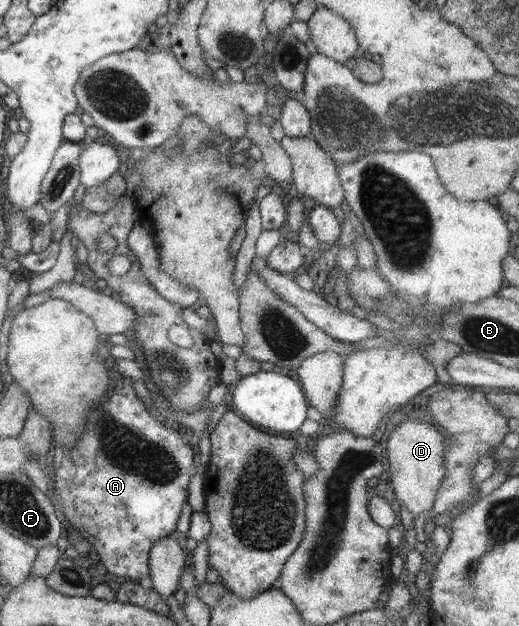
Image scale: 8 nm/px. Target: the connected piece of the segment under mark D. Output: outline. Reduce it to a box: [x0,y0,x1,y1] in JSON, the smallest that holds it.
[384,418,445,518]

